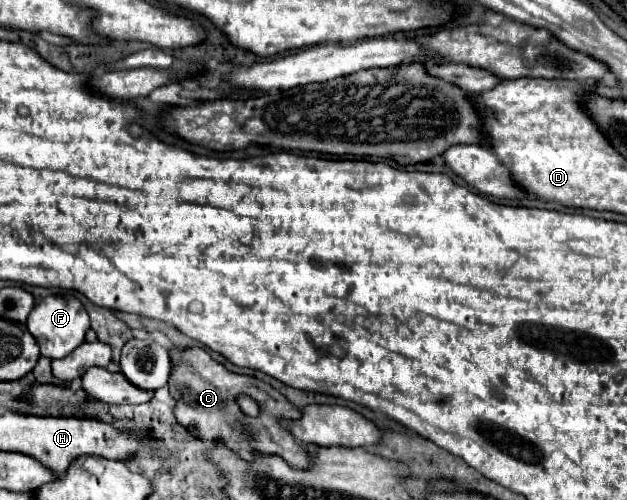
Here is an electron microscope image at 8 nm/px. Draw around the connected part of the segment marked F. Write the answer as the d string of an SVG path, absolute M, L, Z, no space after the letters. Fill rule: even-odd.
M52 295L34 307L34 313L30 313L26 327L38 341L40 353L44 357L62 359L68 353L72 353L78 345L84 343L84 335L90 329L90 319L88 319L86 309L74 295Z

